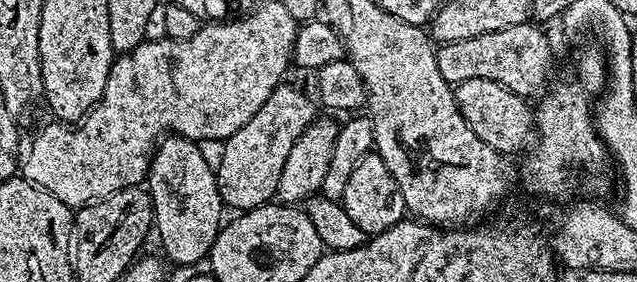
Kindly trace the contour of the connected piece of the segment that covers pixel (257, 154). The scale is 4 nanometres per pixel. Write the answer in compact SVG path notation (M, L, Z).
M289 84L277 86L272 96L264 100L260 112L256 112L240 132L225 139L221 147L222 159L216 162L218 191L223 203L229 209L231 206L234 212L255 210L257 206L267 205L277 195L280 171L288 160L288 152L292 152L292 144L300 140L300 132L304 132L316 117L313 97L302 90Z

